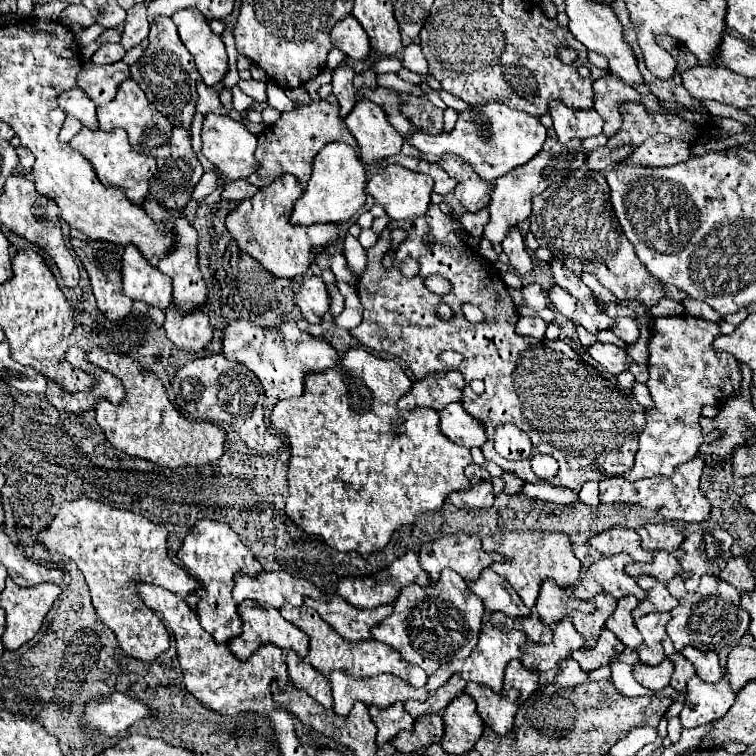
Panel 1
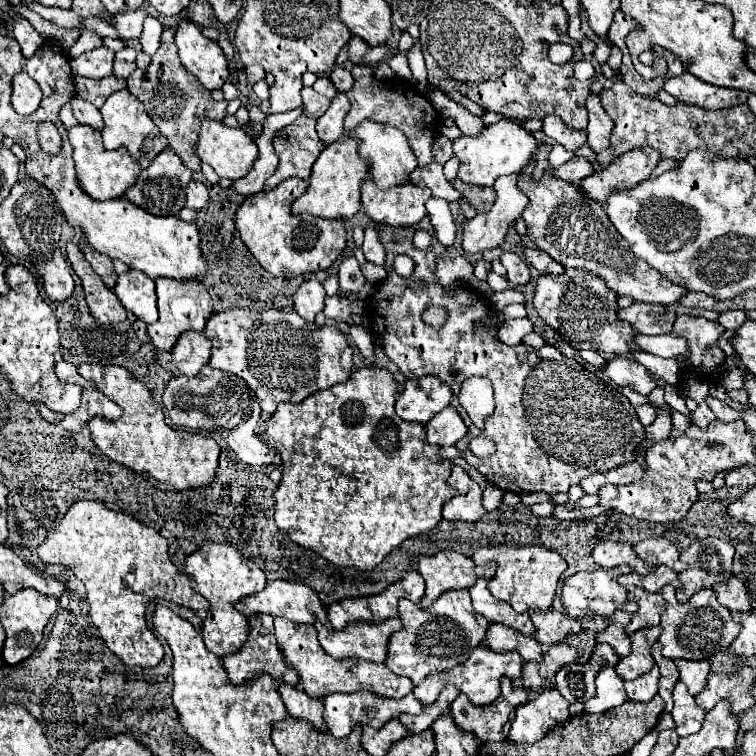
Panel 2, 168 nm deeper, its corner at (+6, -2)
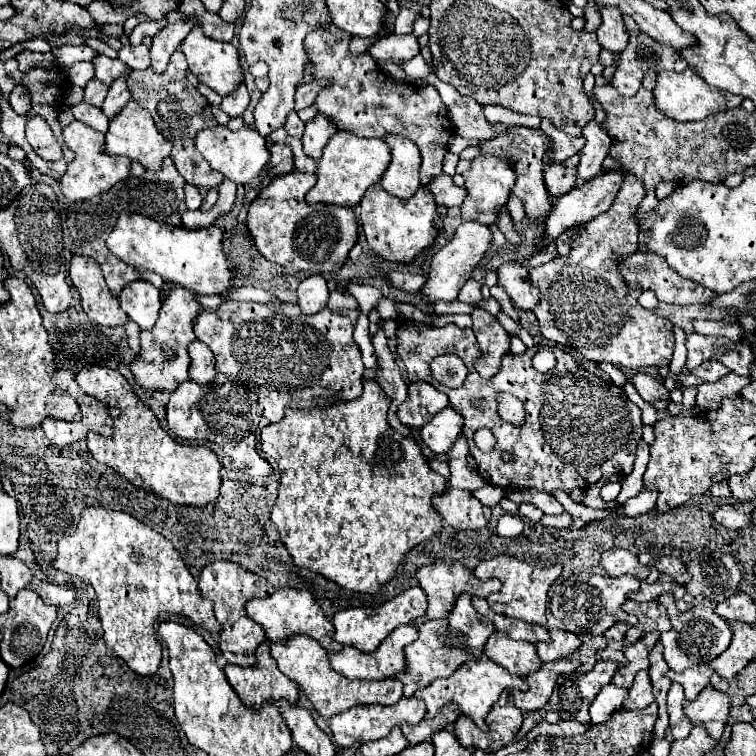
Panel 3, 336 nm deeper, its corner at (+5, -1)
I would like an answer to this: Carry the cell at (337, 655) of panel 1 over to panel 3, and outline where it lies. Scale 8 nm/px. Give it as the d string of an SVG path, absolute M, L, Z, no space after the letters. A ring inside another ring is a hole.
M302 635L292 637L288 641L288 645L272 643L270 655L276 659L278 669L284 675L288 675L288 679L292 679L302 689L302 693L314 705L318 715L324 719L330 719L332 715L344 713L356 705L370 705L370 703L394 705L402 697L402 683L398 679L382 679L382 681L350 681L350 679L344 679L340 673L336 673L330 667L328 651L322 649L320 643L316 643L308 637L302 637Z

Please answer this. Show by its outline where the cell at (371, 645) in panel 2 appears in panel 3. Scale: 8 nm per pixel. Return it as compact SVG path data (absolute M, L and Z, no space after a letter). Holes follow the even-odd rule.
M402 625L394 629L374 653L362 653L354 647L344 647L340 653L330 655L332 669L348 679L378 681L394 679L404 673L404 647L416 641L418 629L414 625Z

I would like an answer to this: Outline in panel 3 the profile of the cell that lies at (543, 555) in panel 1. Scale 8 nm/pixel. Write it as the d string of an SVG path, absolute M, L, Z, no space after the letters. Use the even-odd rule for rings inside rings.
M498 555L492 559L480 561L478 567L474 569L474 575L482 581L486 581L490 577L496 577L502 581L502 589L498 593L492 593L486 597L492 611L506 615L506 617L528 621L532 625L546 625L548 589L560 577L560 573L562 573L562 567L558 563L550 565L550 567L534 567L532 563L520 561L520 559L510 557L510 555Z

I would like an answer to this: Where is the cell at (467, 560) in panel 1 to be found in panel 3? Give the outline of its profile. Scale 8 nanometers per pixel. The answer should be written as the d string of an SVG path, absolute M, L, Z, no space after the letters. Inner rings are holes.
M436 563L436 565L426 565L426 567L420 567L418 573L416 573L416 579L420 583L420 587L424 589L426 597L428 597L428 611L414 621L416 627L420 627L420 623L426 623L426 621L432 621L432 619L444 619L450 615L456 599L462 595L462 593L470 593L470 595L478 595L478 597L488 597L490 593L498 591L500 585L490 585L492 581L482 581L478 579L470 569L466 569L464 565L448 565L448 563Z

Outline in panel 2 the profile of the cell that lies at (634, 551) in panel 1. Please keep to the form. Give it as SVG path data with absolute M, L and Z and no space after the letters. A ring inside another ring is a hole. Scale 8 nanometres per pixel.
M599 542L591 556L595 558L595 562L601 568L611 568L611 566L619 566L619 564L629 564L637 574L651 574L653 568L647 566L647 562L639 560L639 556L635 554L633 546L621 544L621 542Z

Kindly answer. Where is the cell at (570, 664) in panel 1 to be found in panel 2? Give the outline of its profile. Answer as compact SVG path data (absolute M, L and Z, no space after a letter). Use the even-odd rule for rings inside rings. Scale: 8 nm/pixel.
M543 688L543 692L519 706L511 724L509 740L533 744L543 738L553 726L569 720L569 702L555 688Z

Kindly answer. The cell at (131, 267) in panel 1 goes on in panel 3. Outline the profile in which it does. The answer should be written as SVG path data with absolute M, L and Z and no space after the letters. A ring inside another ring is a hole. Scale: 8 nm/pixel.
M132 281L120 293L120 305L126 315L140 327L152 329L160 311L160 291L148 281Z

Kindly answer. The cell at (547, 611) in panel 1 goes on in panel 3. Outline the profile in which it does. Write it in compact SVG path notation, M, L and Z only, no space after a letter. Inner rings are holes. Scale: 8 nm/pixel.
M550 629L550 637L552 637L550 643L536 643L538 655L544 663L558 661L558 659L564 659L564 657L572 655L582 643L578 635L562 631L562 629Z

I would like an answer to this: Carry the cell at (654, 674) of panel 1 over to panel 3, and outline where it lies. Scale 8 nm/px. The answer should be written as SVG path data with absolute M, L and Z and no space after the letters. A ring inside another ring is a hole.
M640 671L634 679L634 685L628 691L628 699L624 701L626 709L644 709L654 701L650 677L646 671Z

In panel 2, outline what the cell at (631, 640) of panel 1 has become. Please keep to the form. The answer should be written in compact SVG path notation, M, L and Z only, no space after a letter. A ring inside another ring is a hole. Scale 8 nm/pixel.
M615 610L615 614L611 614L611 618L607 618L607 628L603 632L597 632L597 642L605 642L609 646L613 646L613 650L625 658L631 652L631 638L625 632L625 626L629 624L631 614Z

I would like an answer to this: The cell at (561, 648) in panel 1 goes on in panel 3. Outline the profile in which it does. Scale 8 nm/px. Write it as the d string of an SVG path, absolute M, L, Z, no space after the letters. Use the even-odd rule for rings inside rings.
M560 659L560 661L552 661L548 665L542 665L538 673L530 673L526 677L528 681L528 691L520 693L520 691L512 691L512 705L518 707L522 713L534 713L538 709L542 709L556 685L556 679L564 673L572 673L578 669L578 661L570 661L570 659Z

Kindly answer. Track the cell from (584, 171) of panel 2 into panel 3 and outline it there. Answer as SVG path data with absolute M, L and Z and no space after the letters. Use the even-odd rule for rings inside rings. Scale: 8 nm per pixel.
M560 163L548 165L544 171L544 183L546 183L548 195L552 199L556 199L556 197L568 193L576 185L576 169L564 167Z

